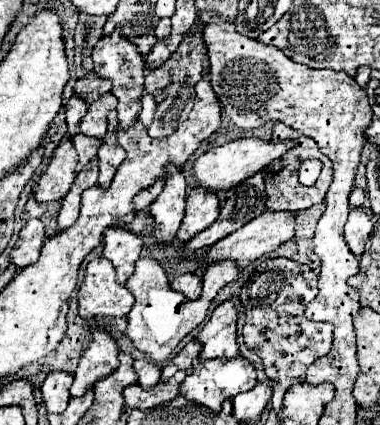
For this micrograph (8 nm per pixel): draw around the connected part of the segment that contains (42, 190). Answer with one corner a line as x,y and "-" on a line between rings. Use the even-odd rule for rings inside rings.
67,139
55,149
45,173
41,175
35,199
41,203
63,199
77,175
75,167
77,167
77,151
73,143

